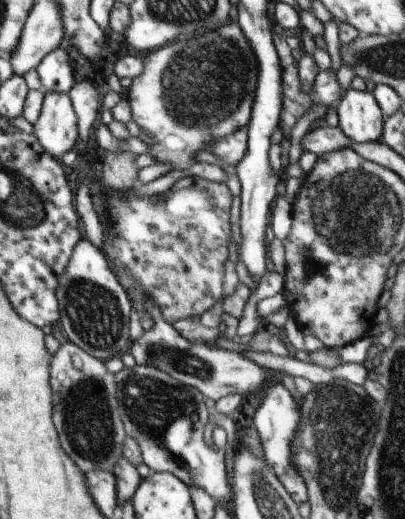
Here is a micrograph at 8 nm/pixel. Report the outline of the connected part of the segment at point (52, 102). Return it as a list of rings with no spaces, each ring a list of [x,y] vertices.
[[[45,91],[38,121],[33,134],[54,159],[74,150],[78,139],[78,119],[67,93]]]

